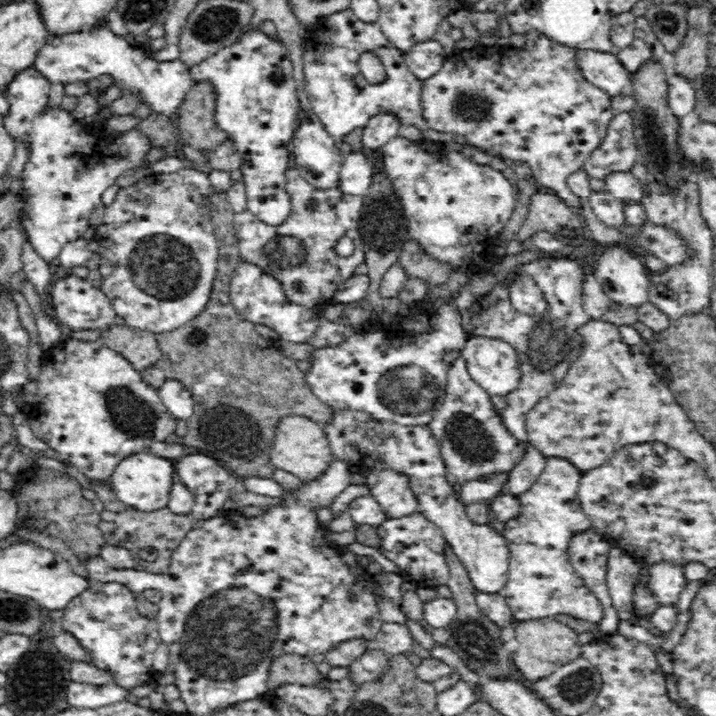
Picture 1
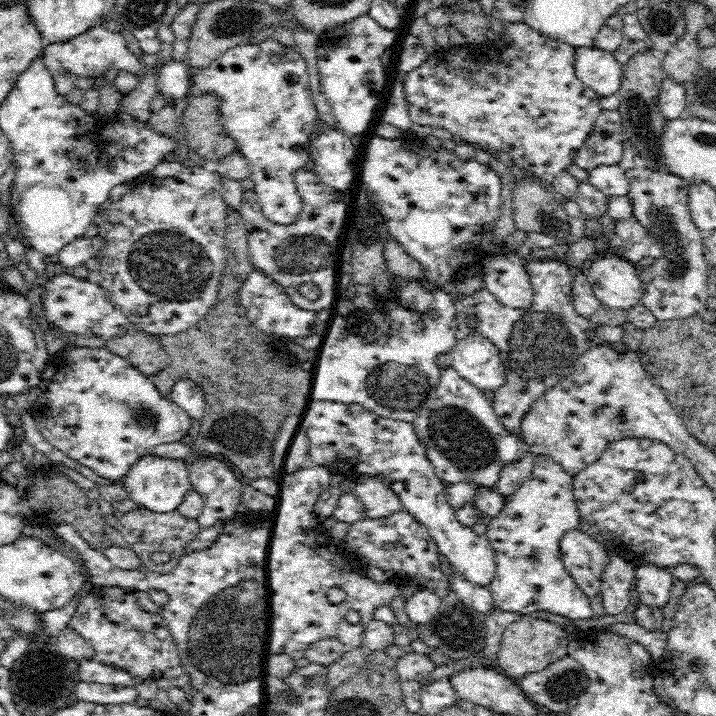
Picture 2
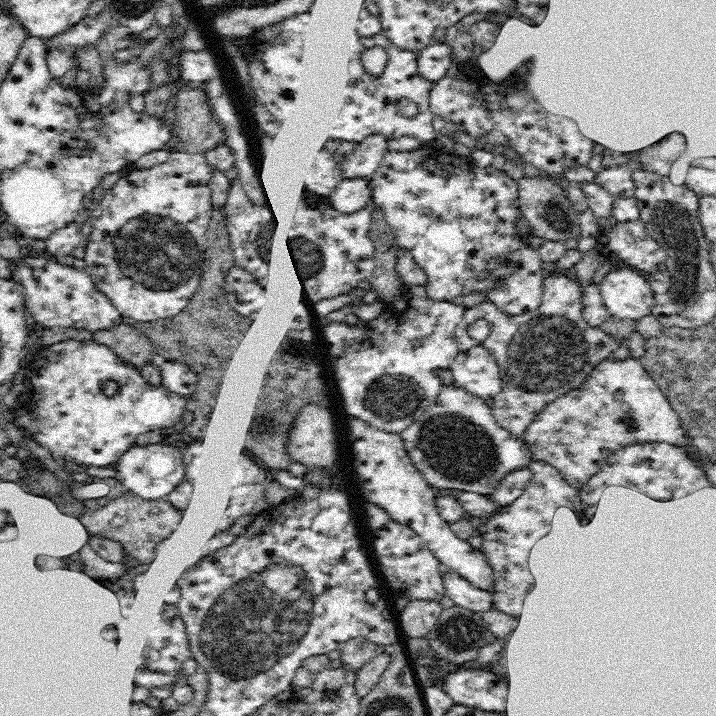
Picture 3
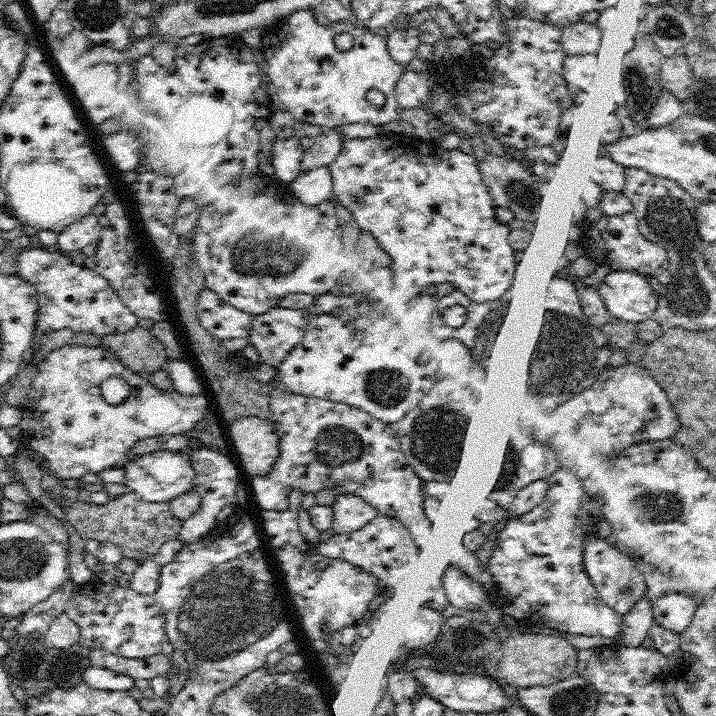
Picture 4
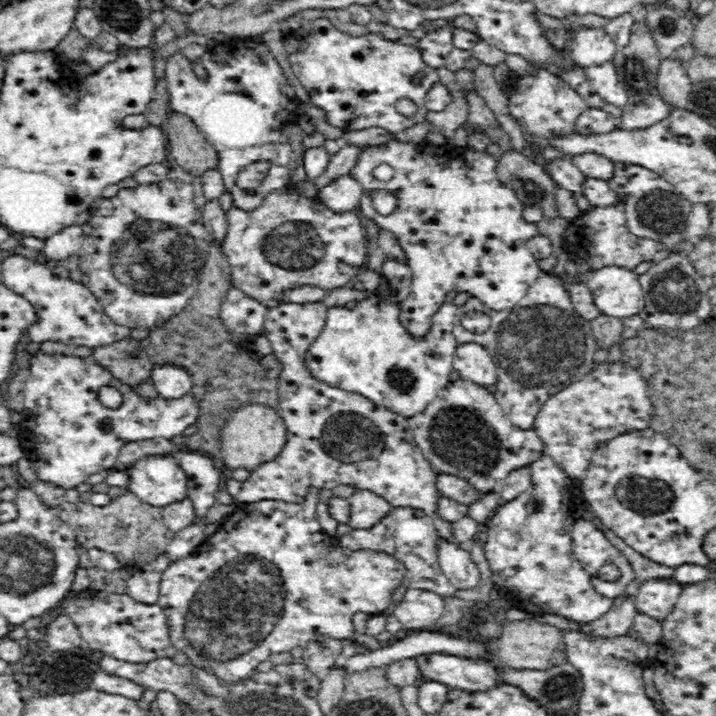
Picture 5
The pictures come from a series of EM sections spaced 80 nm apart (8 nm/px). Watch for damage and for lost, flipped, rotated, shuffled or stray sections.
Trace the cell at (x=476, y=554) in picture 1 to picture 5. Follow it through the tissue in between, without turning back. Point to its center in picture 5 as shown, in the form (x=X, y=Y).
(x=336, y=437)

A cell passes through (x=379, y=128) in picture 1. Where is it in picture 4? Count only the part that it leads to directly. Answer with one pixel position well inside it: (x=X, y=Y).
(x=324, y=150)

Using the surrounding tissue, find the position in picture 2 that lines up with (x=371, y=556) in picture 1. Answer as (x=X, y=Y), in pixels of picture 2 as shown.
(x=360, y=554)

